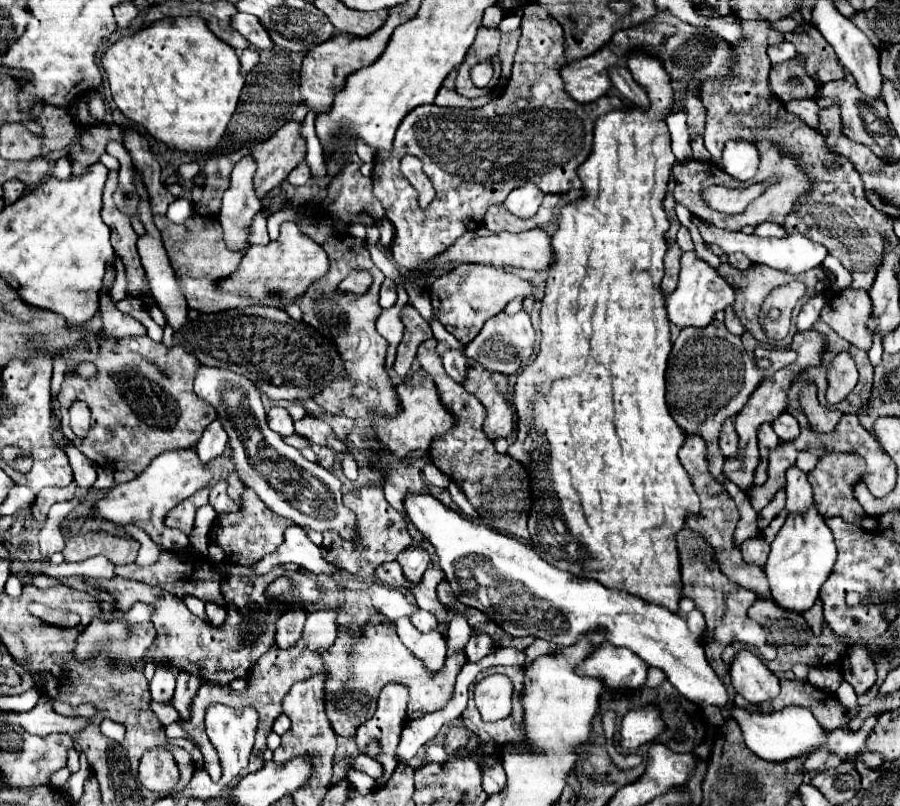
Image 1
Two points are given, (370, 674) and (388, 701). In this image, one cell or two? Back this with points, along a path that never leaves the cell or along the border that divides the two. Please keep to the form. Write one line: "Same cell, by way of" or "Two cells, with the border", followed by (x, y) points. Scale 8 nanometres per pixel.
Two cells, with the border (355, 739), (357, 728), (362, 723), (365, 723), (369, 716), (374, 714), (380, 691), (388, 683), (401, 683), (408, 687), (407, 716), (409, 720)

